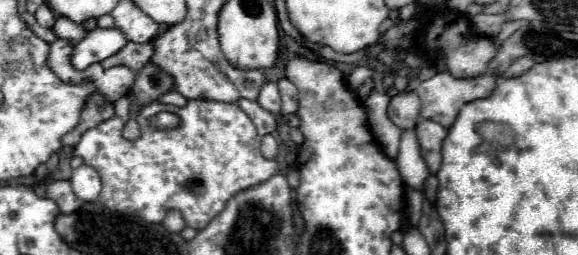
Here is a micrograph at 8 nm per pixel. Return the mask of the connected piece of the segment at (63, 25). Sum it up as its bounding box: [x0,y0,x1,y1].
[54,17,88,43]

